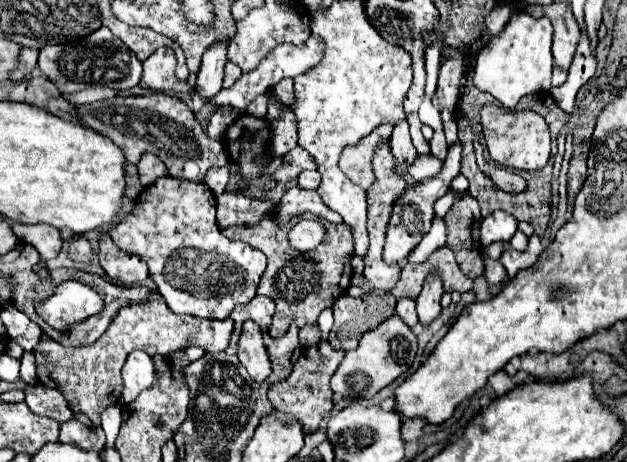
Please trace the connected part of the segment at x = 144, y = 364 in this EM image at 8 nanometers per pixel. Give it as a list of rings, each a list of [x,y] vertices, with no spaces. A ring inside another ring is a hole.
[[[134,350],[126,358],[126,364],[122,368],[122,378],[124,378],[124,390],[120,396],[122,404],[128,404],[130,400],[136,400],[140,392],[146,388],[152,388],[156,384],[156,368],[154,360],[142,352]]]

